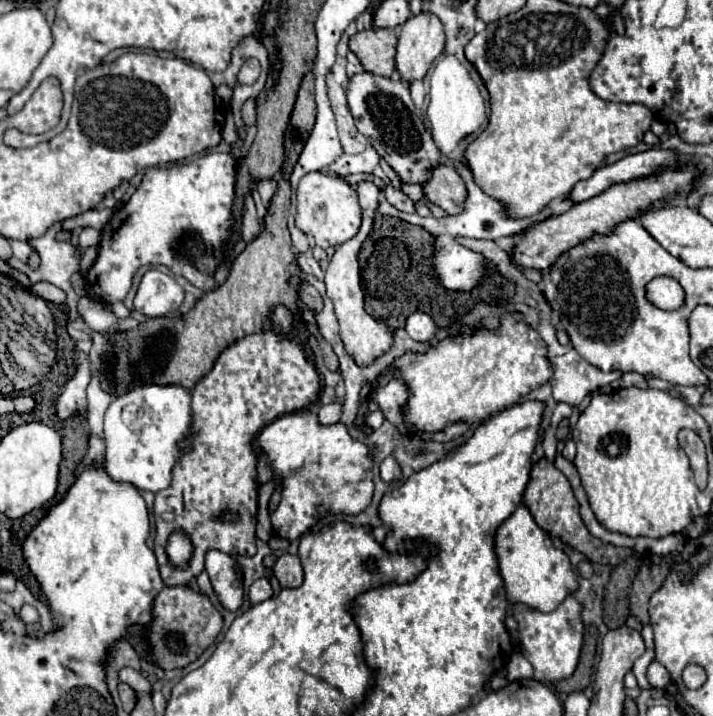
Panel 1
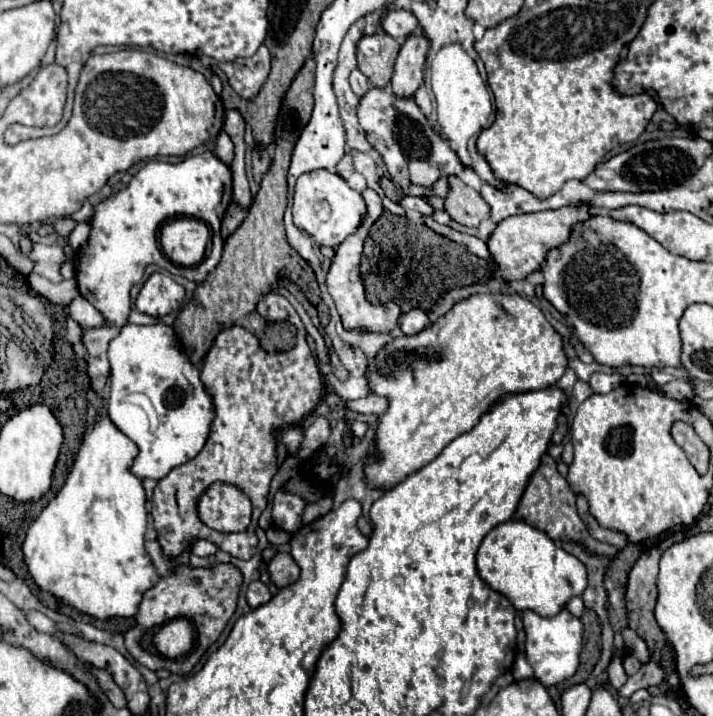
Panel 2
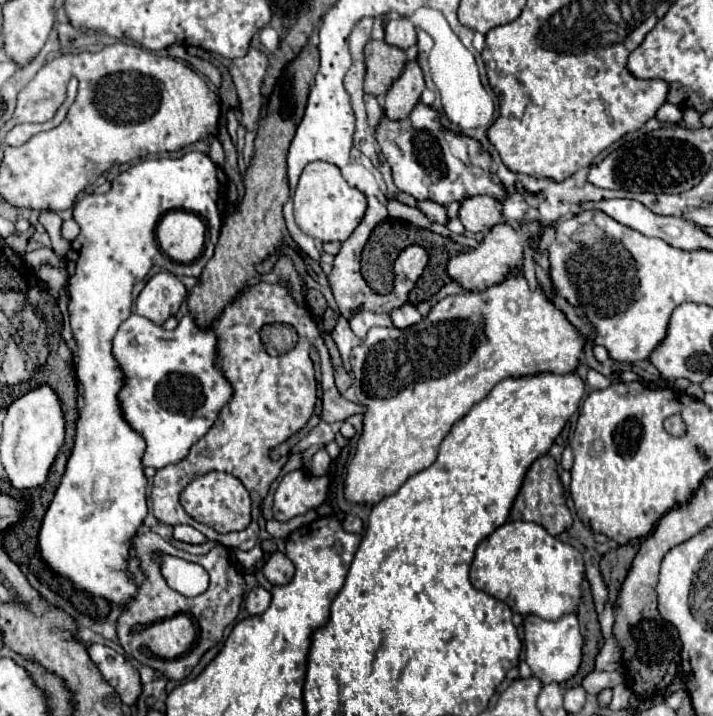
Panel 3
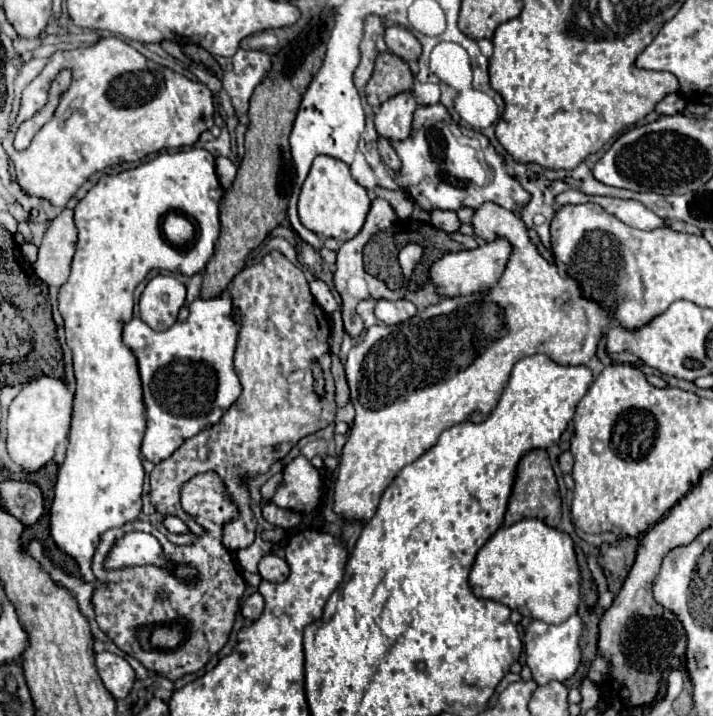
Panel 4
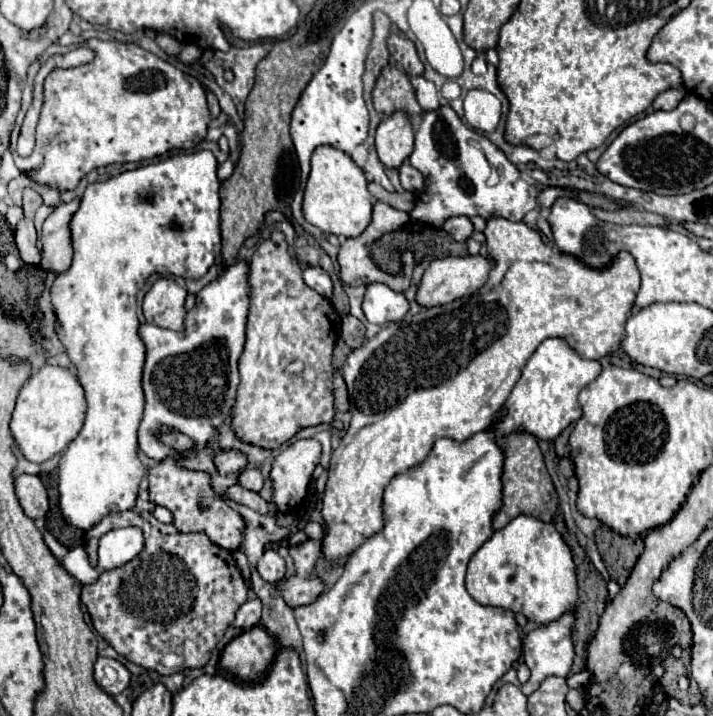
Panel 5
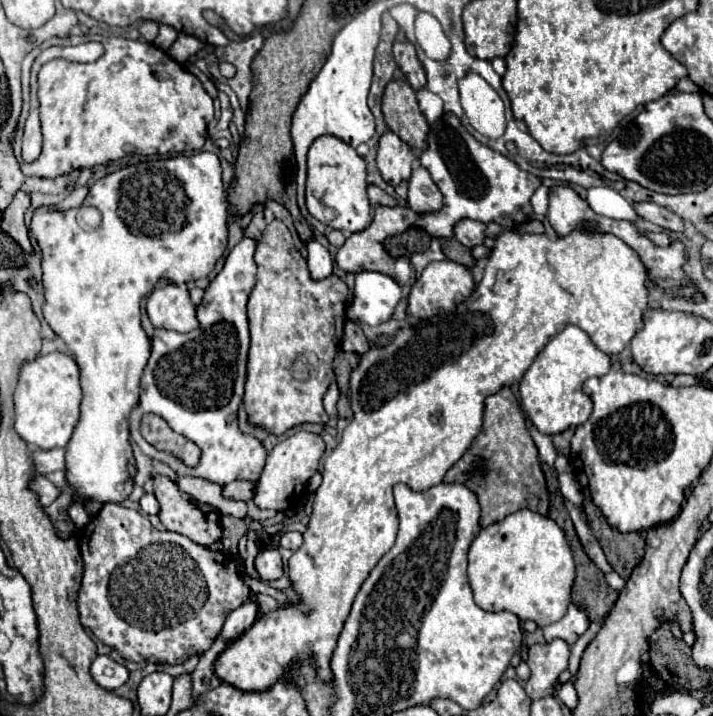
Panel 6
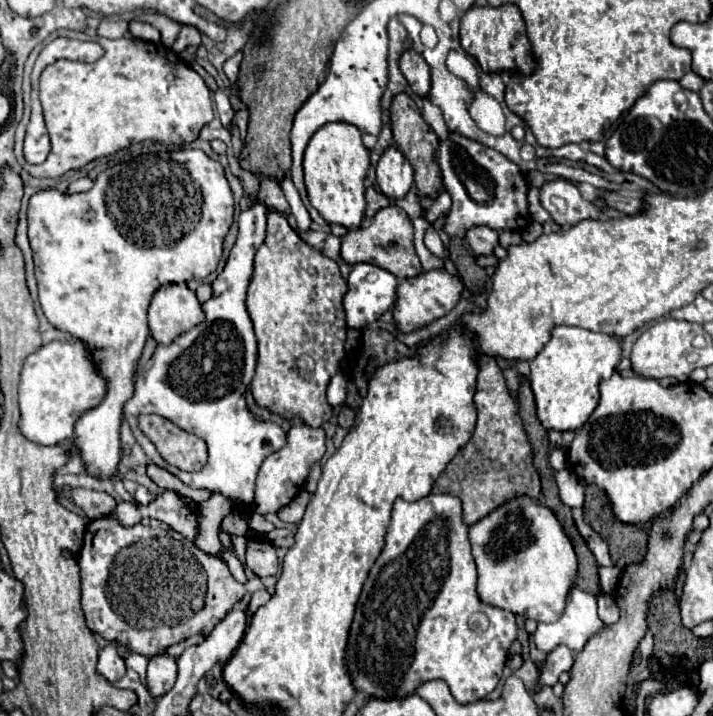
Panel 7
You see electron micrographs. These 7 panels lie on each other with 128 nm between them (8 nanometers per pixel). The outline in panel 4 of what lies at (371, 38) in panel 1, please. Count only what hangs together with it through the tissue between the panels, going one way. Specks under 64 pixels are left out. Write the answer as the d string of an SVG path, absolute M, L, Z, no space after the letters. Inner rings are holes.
M386 52L376 58L374 74L366 86L366 100L372 106L384 104L388 98L410 92L414 88L414 76L404 60Z

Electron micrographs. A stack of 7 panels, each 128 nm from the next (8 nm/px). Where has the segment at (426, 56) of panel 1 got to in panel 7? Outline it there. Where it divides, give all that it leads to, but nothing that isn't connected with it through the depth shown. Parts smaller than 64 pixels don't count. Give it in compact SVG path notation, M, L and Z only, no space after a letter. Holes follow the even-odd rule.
M388 148L378 166L376 166L376 182L382 194L390 200L400 200L408 194L414 184L414 170L410 162L402 156L398 148Z

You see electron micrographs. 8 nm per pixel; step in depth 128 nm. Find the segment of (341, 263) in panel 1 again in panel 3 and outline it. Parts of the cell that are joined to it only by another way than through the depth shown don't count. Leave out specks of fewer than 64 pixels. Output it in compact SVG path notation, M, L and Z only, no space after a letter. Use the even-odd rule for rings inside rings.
M370 196L370 198L368 198L368 210L366 210L364 220L362 220L360 226L352 232L352 236L350 236L346 242L342 242L342 248L340 248L340 252L338 252L336 258L334 258L334 268L332 268L330 276L328 276L328 280L330 280L330 286L332 286L332 294L334 294L334 298L336 298L338 310L340 310L340 314L342 314L344 318L354 316L354 312L358 312L358 310L390 312L392 308L402 306L402 304L406 302L406 298L408 298L408 292L412 290L412 286L414 286L416 280L420 278L422 270L426 268L426 262L428 262L426 250L416 250L416 254L414 254L414 258L412 258L412 272L410 272L410 266L398 268L398 272L396 272L396 290L394 290L394 292L390 292L388 296L380 296L380 294L376 294L376 292L366 284L366 280L364 280L362 274L360 274L360 252L362 252L362 248L364 248L368 236L372 234L372 230L374 230L380 222L384 222L386 218L388 218L386 206L384 206L378 198ZM420 256L424 256L424 258L420 258ZM412 280L414 280L414 284L412 284Z

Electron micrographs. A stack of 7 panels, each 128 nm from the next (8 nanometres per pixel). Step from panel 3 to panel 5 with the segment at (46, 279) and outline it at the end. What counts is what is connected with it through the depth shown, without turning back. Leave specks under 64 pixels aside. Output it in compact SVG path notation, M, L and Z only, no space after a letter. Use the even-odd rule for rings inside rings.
M74 198L66 204L60 204L54 208L54 212L46 218L42 228L42 268L48 268L52 272L62 272L70 266L72 260L72 246L70 246L70 230L68 222L72 214L78 210L80 198Z

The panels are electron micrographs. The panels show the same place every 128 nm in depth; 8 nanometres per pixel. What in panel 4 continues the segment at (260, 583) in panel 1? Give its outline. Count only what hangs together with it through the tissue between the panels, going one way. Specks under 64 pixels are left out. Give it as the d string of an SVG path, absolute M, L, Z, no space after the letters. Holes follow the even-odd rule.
M256 592L256 594L252 594L252 596L246 598L246 602L242 604L242 610L240 610L240 612L242 612L242 616L244 616L246 620L254 622L254 620L260 618L262 610L264 610L264 598Z

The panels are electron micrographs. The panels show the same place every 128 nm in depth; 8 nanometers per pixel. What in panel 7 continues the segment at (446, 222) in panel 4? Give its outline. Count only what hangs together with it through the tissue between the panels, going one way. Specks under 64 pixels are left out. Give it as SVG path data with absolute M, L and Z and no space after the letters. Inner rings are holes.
M482 226L482 228L470 230L466 234L466 240L468 240L468 244L476 256L492 256L494 248L498 246L498 232Z

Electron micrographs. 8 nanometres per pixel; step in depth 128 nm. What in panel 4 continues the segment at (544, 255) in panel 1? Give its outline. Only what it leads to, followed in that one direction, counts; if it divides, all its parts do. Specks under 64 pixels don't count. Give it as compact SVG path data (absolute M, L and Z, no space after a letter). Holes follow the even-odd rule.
M504 238L494 240L492 244L478 246L474 250L462 250L456 254L444 254L440 260L436 260L430 266L430 282L436 288L436 294L440 298L452 298L452 296L464 296L472 292L486 292L490 290L502 276L506 268L506 260L510 256L510 242Z

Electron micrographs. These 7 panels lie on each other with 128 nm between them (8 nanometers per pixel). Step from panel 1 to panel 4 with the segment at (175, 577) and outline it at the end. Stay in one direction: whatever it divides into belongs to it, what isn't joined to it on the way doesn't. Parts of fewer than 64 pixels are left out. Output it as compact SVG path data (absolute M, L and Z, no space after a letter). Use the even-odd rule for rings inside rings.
M272 250L272 252L264 254L262 260L254 262L252 266L248 266L240 274L236 274L228 292L232 296L234 306L240 312L240 322L242 322L242 330L240 330L240 338L238 338L238 346L236 346L236 354L234 354L234 368L242 382L242 394L228 408L228 412L222 416L222 420L218 424L204 428L204 432L196 434L194 438L188 438L170 458L166 458L154 466L154 470L150 472L150 488L152 488L150 500L160 514L178 516L188 526L188 530L194 532L192 516L188 516L182 510L180 490L196 474L210 472L210 470L216 472L222 478L226 492L230 492L232 502L238 508L236 520L224 524L224 532L222 532L222 544L228 550L236 552L236 550L246 548L254 542L254 530L256 530L256 520L254 520L254 514L248 504L248 492L240 484L242 478L266 472L272 466L272 462L284 458L300 438L332 424L334 416L336 416L336 402L334 402L334 380L330 374L330 346L326 342L330 336L330 326L320 326L320 322L318 322L316 312L320 308L310 294L304 272L298 266L294 266L282 252ZM314 360L318 360L318 364L324 372L324 380L326 380L324 396L318 396L312 388L312 382L314 382L312 380L312 362ZM296 370L304 370L302 382L290 382L290 374Z

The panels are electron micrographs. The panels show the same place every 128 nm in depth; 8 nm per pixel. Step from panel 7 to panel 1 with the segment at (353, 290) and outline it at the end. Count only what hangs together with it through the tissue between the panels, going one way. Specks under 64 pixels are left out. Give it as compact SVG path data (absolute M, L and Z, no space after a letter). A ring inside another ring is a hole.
M414 312L406 320L406 332L416 342L430 342L434 336L434 320L424 312Z

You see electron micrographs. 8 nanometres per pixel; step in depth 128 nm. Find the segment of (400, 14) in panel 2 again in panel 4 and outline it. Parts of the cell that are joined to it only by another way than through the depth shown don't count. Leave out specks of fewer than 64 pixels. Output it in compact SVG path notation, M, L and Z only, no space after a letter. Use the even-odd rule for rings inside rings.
M388 26L384 40L386 40L388 50L392 54L396 54L398 58L402 58L404 62L418 60L420 52L422 52L420 42L414 38L414 34L408 28L402 28L402 26Z

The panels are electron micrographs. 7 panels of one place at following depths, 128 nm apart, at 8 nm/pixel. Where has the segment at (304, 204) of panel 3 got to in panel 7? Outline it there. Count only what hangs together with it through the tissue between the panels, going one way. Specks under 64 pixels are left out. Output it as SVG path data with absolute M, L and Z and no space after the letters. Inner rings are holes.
M328 122L328 124L324 124L310 138L310 142L306 146L306 152L304 152L304 180L306 180L306 190L308 190L310 204L322 214L322 218L328 224L342 224L346 228L360 226L360 222L364 218L364 208L366 208L364 180L366 180L368 166L370 166L370 154L366 150L366 146L362 144L362 132L360 132L360 128L356 128L352 124Z

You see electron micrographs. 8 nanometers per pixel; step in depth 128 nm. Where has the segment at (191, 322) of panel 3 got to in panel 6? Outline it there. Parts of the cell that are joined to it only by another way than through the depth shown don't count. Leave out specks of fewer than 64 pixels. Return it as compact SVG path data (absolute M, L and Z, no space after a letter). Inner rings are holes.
M244 236L230 250L222 272L210 282L202 304L196 308L200 320L198 330L180 334L158 328L154 332L152 356L140 382L140 402L130 412L130 434L134 434L136 444L148 458L168 464L178 476L196 476L224 486L232 480L256 482L264 468L268 450L258 438L240 432L236 414L240 402L234 402L234 384L246 382L250 348L246 302L256 280L256 244L254 238ZM148 412L162 416L174 432L180 432L202 448L202 458L196 468L174 462L166 452L146 448L148 444L142 440L138 426L142 414Z

